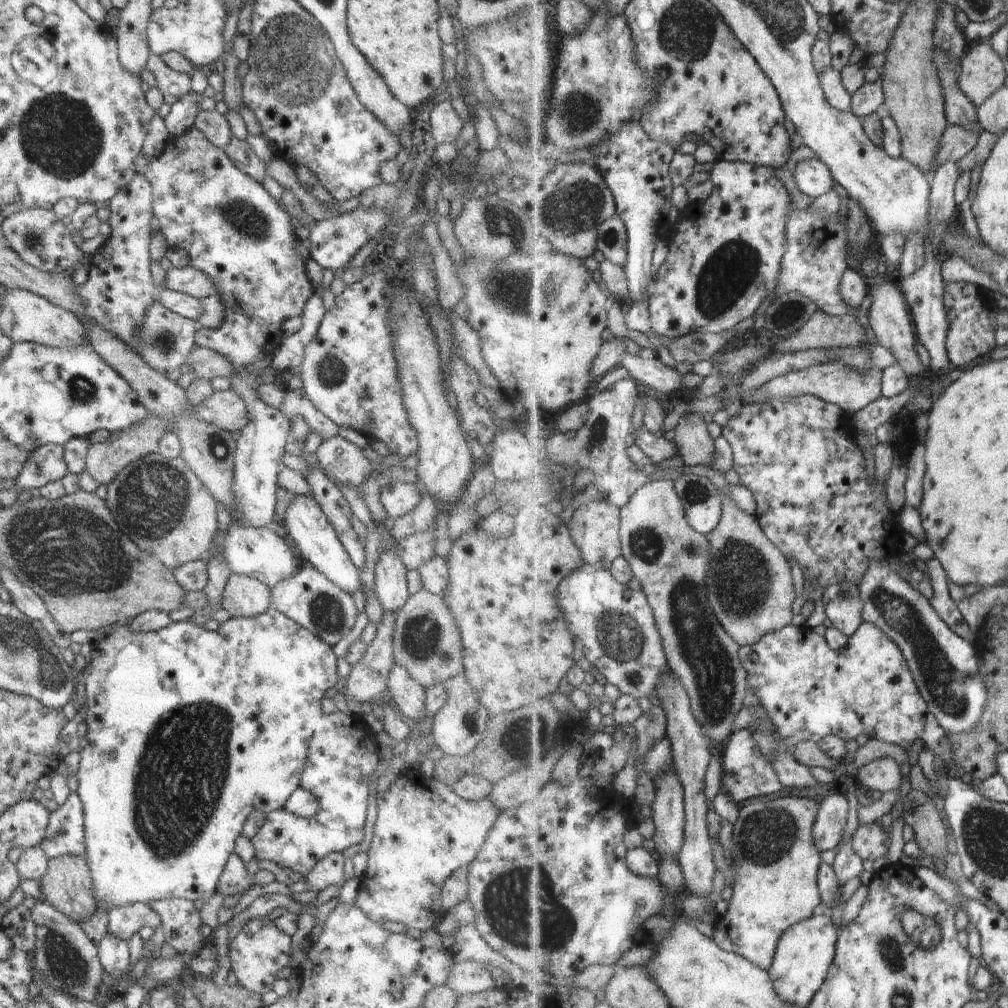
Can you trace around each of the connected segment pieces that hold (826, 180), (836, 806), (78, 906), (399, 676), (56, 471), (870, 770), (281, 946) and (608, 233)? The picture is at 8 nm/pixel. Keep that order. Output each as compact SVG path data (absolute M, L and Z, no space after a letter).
M806 159L797 164L794 176L801 192L816 199L832 192L836 178L822 159Z
M838 785L838 792L828 796L821 805L815 825L815 844L820 853L833 850L841 844L850 818L850 802L846 790Z
M67 855L50 859L48 871L40 880L40 891L43 902L76 924L89 920L97 910L92 876L84 857Z
M396 664L392 666L387 679L387 688L394 704L400 708L405 717L415 722L424 720L427 716L425 690L402 666Z
M53 443L41 445L29 454L14 488L33 491L34 488L43 488L50 482L61 481L67 473L69 471L64 461L63 446Z
M891 757L872 762L857 770L856 774L868 790L884 794L900 791L905 778L901 765Z
M267 916L248 921L230 943L230 961L238 984L260 996L269 992L277 972L290 960L291 949L291 937L277 930Z
M620 213L607 220L600 229L599 249L606 259L626 268L629 259L628 227Z

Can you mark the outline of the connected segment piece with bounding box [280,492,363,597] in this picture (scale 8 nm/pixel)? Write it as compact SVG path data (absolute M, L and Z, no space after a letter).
M288 492L292 498L284 516L281 517L282 527L297 545L302 558L316 568L329 582L332 582L340 591L350 597L363 588L360 570L351 562L344 546L338 539L336 530L326 519L324 512L310 495L295 496Z

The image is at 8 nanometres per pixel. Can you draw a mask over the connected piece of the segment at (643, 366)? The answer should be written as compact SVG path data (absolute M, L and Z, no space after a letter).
M624 354L621 366L624 366L640 383L648 384L652 388L665 394L682 389L683 375L675 368L667 366L659 358L647 361L641 354Z

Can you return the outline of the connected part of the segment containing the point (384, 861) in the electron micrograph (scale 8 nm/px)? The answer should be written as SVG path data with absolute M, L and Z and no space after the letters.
M410 769L406 775L398 775L396 781L391 784L390 788L386 792L379 792L378 798L378 814L376 814L376 824L374 824L374 837L370 842L370 848L368 848L368 867L364 870L364 874L358 878L360 882L358 884L358 898L356 898L355 906L360 908L364 914L371 918L372 921L383 923L386 921L402 923L409 928L415 928L426 932L427 930L435 929L436 924L446 916L447 912L442 909L441 906L441 889L444 882L458 870L467 868L478 855L478 852L482 849L484 842L486 841L488 832L492 829L500 811L488 798L477 802L467 802L462 798L459 798L450 787L444 784L438 783L434 778L427 777L419 770Z

